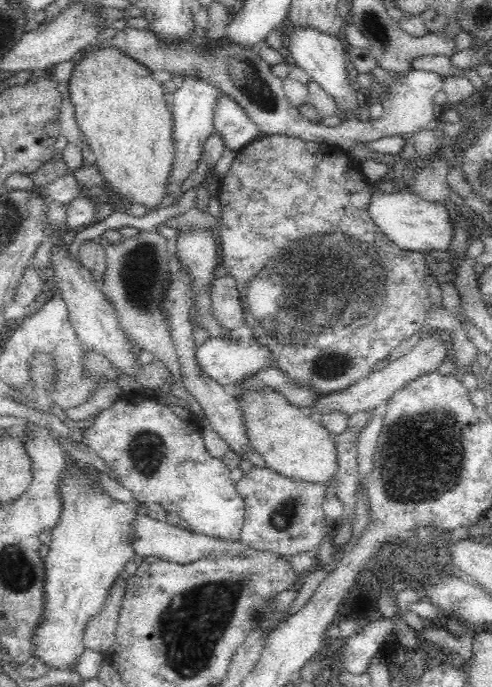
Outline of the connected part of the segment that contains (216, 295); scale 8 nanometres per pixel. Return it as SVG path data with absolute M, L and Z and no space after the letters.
M228 274L210 284L210 311L224 329L234 330L245 324L245 312L236 279Z

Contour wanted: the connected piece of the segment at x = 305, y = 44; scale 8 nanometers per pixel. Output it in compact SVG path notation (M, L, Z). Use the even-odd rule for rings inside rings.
M286 21L290 27L287 28L288 35L288 54L287 57L293 66L298 66L302 70L306 70L309 74L310 81L317 82L328 96L331 96L337 108L341 108L341 112L356 112L358 110L358 97L352 89L353 70L349 66L347 60L347 44L343 38L338 38L325 32L320 32L317 28L302 28L295 26L291 22Z

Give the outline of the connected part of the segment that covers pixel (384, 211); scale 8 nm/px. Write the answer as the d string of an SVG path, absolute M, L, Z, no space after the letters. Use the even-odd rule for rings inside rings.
M372 185L372 193L368 212L382 232L394 244L402 250L419 252L421 254L445 251L450 246L451 236L453 235L453 220L460 223L460 215L454 212L454 218L449 215L450 207L424 200L411 190L388 194L381 192L379 188Z

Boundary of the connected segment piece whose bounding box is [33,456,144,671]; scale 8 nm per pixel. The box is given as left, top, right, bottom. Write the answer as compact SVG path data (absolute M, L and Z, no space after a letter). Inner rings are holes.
M72 456L67 468L62 471L58 482L58 493L62 501L62 514L58 525L51 531L52 539L49 551L44 558L45 568L45 613L35 630L33 645L35 656L49 670L62 669L75 671L75 661L84 652L84 628L104 606L106 594L110 586L116 582L126 562L138 559L132 545L132 526L136 515L144 510L144 506L135 503L125 503L110 497L100 481L94 468L88 468L82 462L76 462Z

